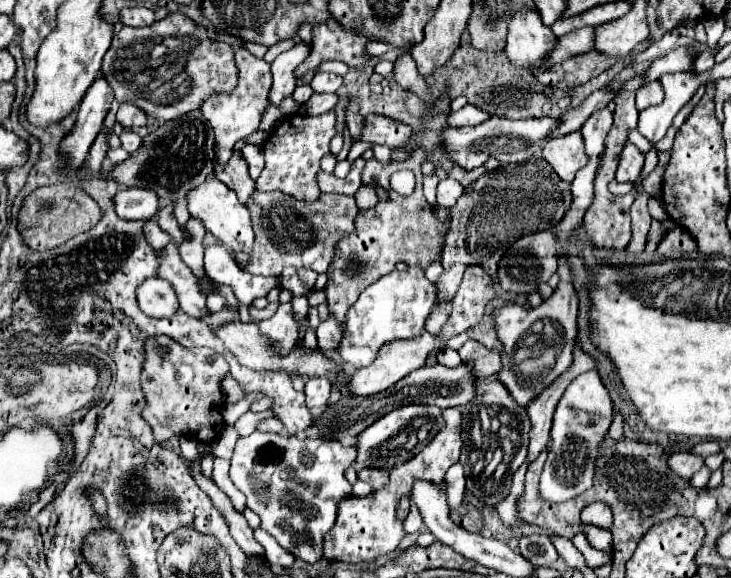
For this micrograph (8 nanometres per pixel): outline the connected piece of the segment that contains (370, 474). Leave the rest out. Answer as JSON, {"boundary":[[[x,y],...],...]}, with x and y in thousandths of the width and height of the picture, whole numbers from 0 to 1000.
{"boundary":[[[501,808],[495,815],[490,815],[490,825],[495,832],[501,832],[512,849],[528,843],[528,832],[531,832],[531,811],[512,811],[512,808]]]}

